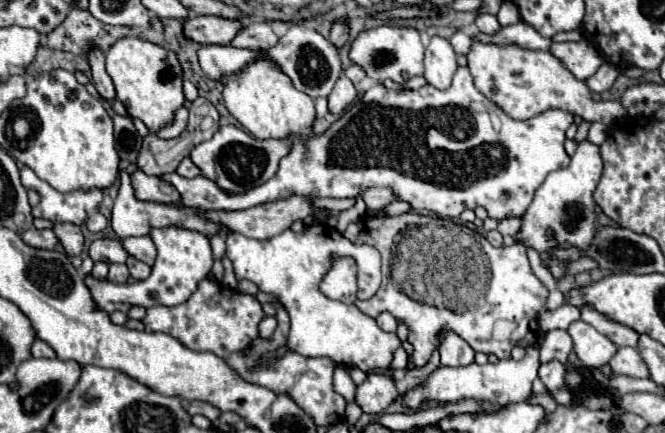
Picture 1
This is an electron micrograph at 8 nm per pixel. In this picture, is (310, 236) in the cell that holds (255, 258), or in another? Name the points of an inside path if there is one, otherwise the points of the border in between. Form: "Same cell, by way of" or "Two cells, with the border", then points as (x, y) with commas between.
Same cell, by way of (264, 269)

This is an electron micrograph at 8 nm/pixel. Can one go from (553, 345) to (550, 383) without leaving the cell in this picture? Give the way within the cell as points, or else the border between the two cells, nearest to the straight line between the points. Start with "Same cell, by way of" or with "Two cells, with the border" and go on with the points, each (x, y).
Two cells, with the border (540, 364), (547, 364), (551, 361), (559, 361), (559, 363), (563, 364), (563, 367), (566, 369), (566, 372)

